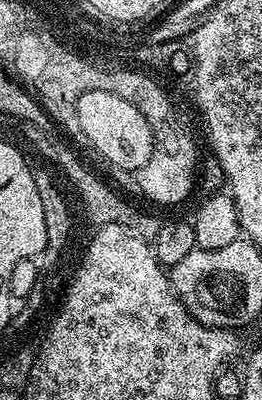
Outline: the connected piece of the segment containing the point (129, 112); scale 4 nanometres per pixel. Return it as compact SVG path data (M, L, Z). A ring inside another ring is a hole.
M85 91L78 100L78 109L81 131L86 131L89 140L95 141L96 147L103 150L106 157L111 157L116 170L141 171L145 163L149 163L155 152L155 136L145 115L141 115L133 103L109 91Z

